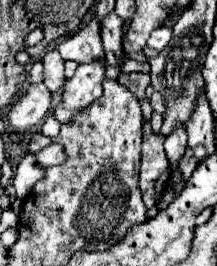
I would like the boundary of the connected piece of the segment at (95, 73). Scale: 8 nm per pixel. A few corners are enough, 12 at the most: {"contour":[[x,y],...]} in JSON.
{"contour":[[79,64],[55,118],[65,124],[103,92],[105,64]]}

